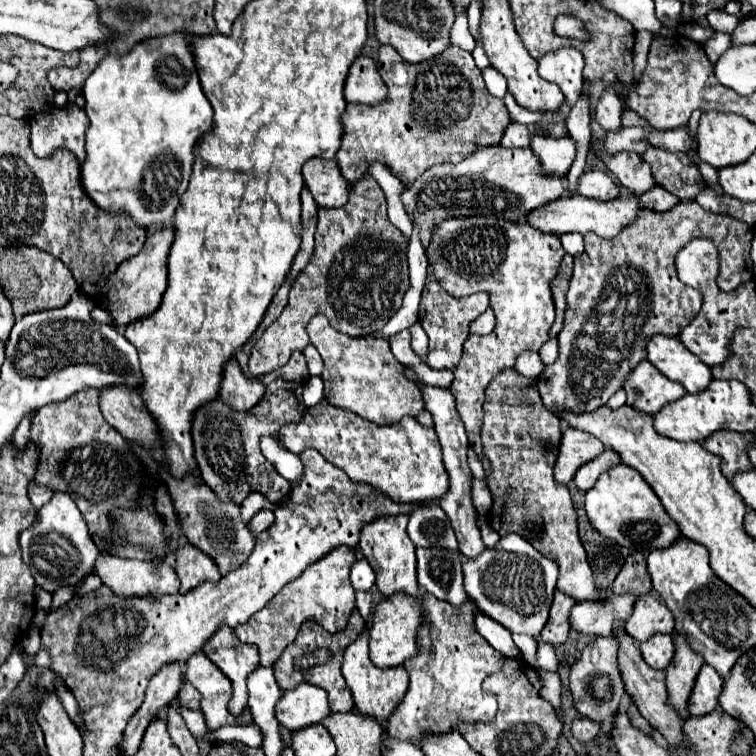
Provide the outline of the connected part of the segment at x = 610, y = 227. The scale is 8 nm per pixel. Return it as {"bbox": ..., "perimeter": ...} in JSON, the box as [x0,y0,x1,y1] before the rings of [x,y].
{"bbox":[528,186,678,238],"perimeter":[[[654,186],[652,190],[648,190],[640,196],[618,196],[618,198],[608,200],[608,202],[576,194],[576,196],[562,196],[556,202],[550,202],[548,206],[542,206],[540,210],[534,210],[534,214],[528,214],[528,224],[532,224],[534,228],[538,228],[542,232],[548,232],[548,234],[564,234],[564,232],[586,234],[586,232],[594,232],[602,238],[614,238],[626,226],[636,222],[640,210],[648,208],[648,210],[654,210],[654,212],[666,212],[666,210],[674,208],[676,204],[678,204],[678,196],[674,196],[672,192],[668,192],[662,186]]]}

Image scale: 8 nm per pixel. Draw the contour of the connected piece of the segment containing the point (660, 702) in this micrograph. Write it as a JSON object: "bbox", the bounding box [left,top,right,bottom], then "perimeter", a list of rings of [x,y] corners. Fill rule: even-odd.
{"bbox":[612,626,684,748],"perimeter":[[[614,626],[612,630],[614,638],[618,640],[618,668],[620,668],[620,676],[624,682],[624,690],[630,696],[630,700],[636,704],[638,712],[650,722],[650,726],[654,730],[658,730],[670,748],[684,748],[684,734],[682,734],[682,726],[684,726],[684,718],[668,704],[668,692],[666,692],[666,674],[662,670],[654,670],[650,668],[640,650],[634,646],[634,638],[630,634],[626,634],[624,626]]]}

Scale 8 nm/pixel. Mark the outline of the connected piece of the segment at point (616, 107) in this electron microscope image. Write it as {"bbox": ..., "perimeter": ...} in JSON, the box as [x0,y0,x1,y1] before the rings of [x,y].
{"bbox":[596,88,624,132],"perimeter":[[[608,88],[600,102],[598,102],[598,108],[596,108],[596,120],[600,122],[600,126],[604,126],[604,130],[608,132],[618,132],[624,128],[622,124],[622,114],[624,114],[624,108],[616,96],[616,92],[612,88]]]}

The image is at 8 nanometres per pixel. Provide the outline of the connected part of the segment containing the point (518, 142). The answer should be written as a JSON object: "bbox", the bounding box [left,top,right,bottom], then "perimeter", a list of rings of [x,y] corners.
{"bbox":[500,124,540,148],"perimeter":[[[510,124],[506,128],[506,134],[502,136],[500,146],[504,148],[520,148],[520,146],[528,146],[532,134],[540,134],[540,128],[536,124],[524,126],[524,124]]]}

